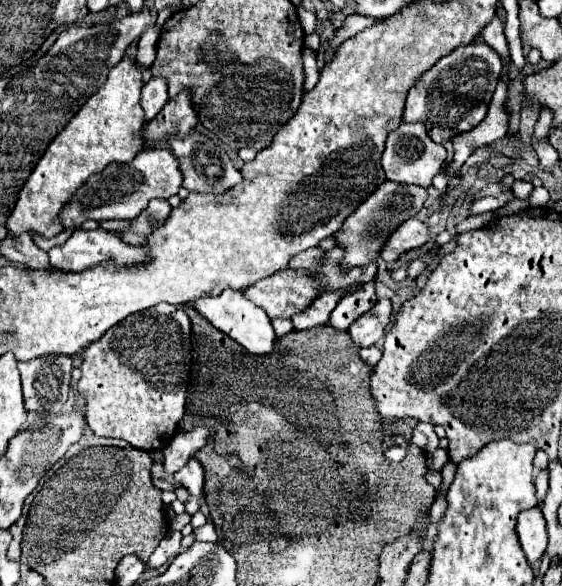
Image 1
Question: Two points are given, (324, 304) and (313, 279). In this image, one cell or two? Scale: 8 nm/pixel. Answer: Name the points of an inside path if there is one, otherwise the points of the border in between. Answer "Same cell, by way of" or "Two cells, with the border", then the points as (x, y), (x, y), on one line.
Two cells, with the border (291, 319), (294, 315), (303, 313), (310, 307), (312, 301), (320, 293), (349, 291), (356, 285), (361, 286)

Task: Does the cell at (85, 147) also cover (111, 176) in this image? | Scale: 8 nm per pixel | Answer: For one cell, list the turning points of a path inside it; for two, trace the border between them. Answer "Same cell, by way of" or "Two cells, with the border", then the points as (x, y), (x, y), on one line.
Two cells, with the border (65, 228), (62, 225), (60, 215), (62, 209), (74, 198), (76, 191), (92, 175), (102, 173), (111, 164), (132, 161), (146, 147)

